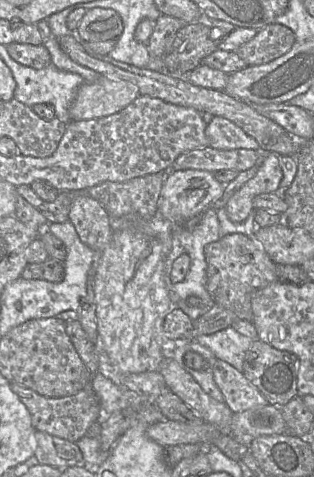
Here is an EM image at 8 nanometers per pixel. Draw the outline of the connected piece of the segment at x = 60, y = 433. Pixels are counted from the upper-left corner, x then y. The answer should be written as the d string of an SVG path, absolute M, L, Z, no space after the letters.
M11 383L11 390L29 411L32 425L36 431L45 432L73 443L85 436L93 423L101 421L104 417L91 384L74 395L62 398L44 397L31 389L14 383Z

